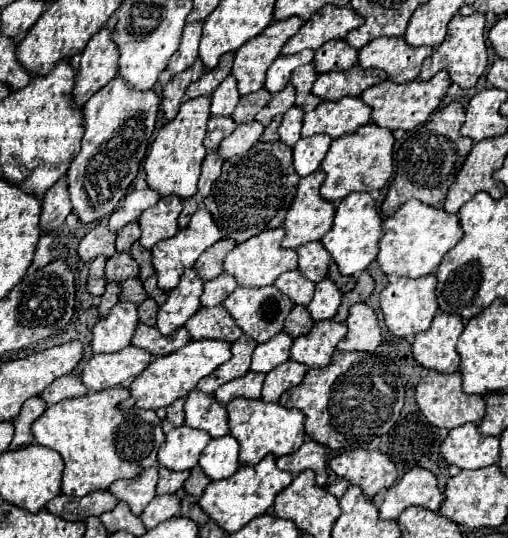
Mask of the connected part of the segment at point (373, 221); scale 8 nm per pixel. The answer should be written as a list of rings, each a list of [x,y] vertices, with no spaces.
[[[351,192],[339,202],[333,228],[321,238],[321,244],[339,266],[339,272],[343,272],[345,276],[353,276],[357,272],[363,272],[377,258],[381,234],[381,216],[377,212],[375,200],[367,192]]]

